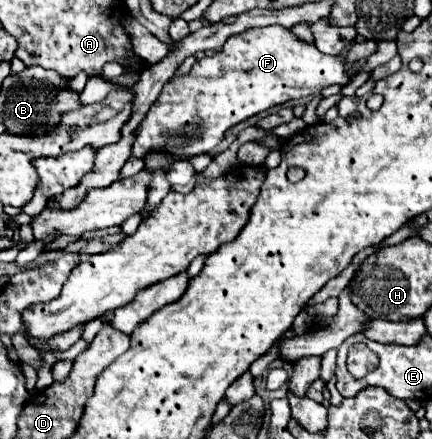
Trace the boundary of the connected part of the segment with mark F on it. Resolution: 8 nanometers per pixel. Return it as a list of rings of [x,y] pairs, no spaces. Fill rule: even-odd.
[[[282,26],[246,30],[226,40],[222,52],[204,56],[194,62],[188,74],[174,76],[164,84],[158,100],[134,130],[130,156],[144,158],[150,152],[170,152],[174,158],[190,158],[206,154],[222,142],[228,128],[272,106],[316,96],[332,84],[344,86],[352,80],[352,72],[364,64],[366,60],[358,60],[350,68],[346,58],[326,56]]]

